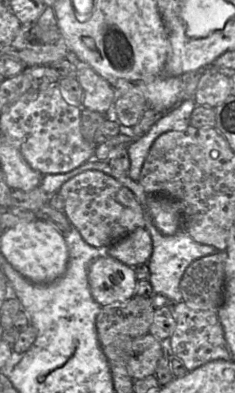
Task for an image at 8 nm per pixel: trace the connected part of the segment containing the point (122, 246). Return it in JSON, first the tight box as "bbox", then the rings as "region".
{"bbox":[104,227,153,267],"region":[[[140,227],[120,238],[104,251],[118,261],[136,267],[147,264],[150,259],[153,252],[152,238],[146,228]]]}

